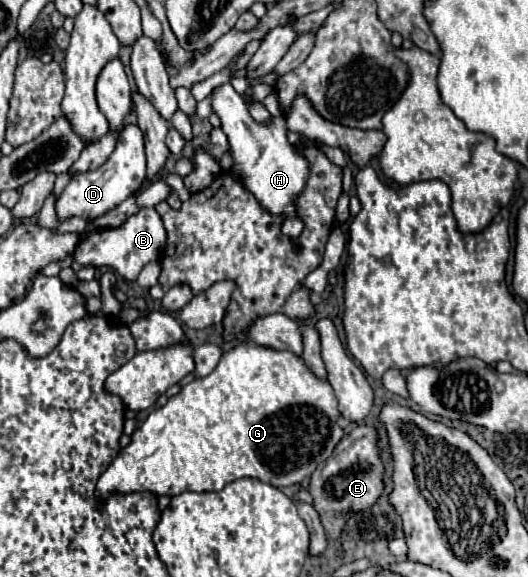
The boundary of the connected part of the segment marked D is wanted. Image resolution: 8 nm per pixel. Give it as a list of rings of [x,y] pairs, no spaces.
[[[124,126],[120,130],[116,150],[100,168],[72,176],[72,180],[56,200],[56,216],[62,222],[72,216],[78,216],[84,220],[96,220],[108,214],[110,210],[114,210],[126,198],[134,196],[142,180],[146,178],[146,154],[144,154],[142,140],[144,140],[144,134],[140,132],[138,126]]]

